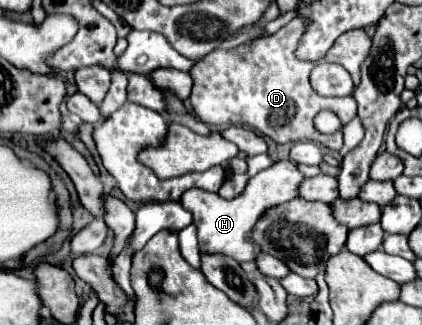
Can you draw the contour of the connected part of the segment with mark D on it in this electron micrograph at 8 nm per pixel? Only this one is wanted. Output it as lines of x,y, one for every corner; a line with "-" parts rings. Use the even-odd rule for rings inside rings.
294,18
272,36
232,50
214,50
202,58
190,70
194,78
190,102
198,118
210,126
248,124
278,144
310,140
338,152
342,148
342,130
322,134
314,128
314,116
320,110
332,110
344,126
356,116
356,102
350,96
324,98
312,90
310,72
318,62
302,62
294,56
294,42
300,40
304,26
302,18

